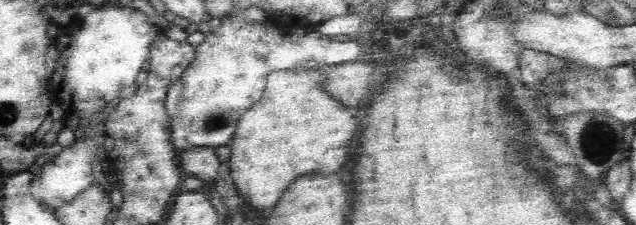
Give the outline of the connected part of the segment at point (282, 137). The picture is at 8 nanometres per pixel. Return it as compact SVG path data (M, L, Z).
M294 68L289 70L276 70L267 75L267 86L259 102L253 104L241 116L237 130L230 141L231 156L230 173L239 194L247 196L245 201L253 208L273 208L285 188L303 174L309 172L321 172L321 174L333 174L337 172L351 154L351 140L355 138L357 122L355 118L343 108L341 102L333 100L323 86L321 86L321 70L305 70Z

